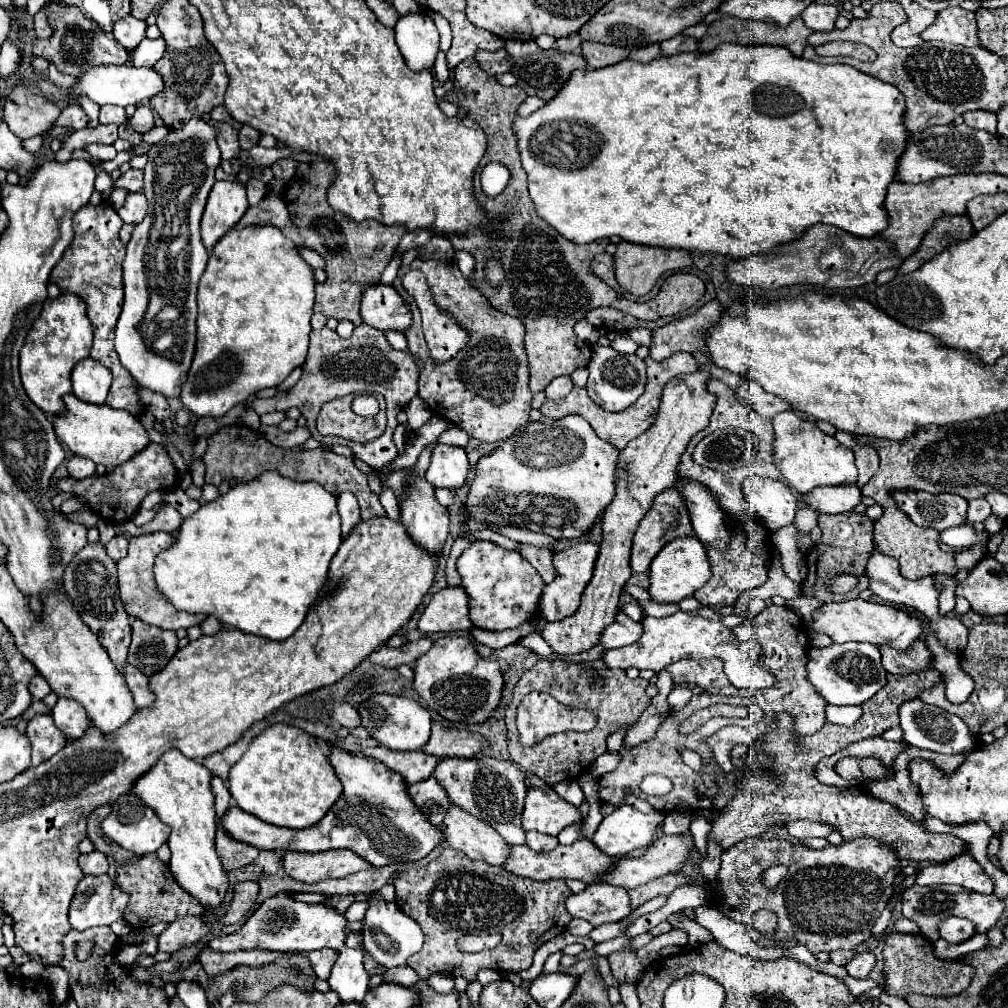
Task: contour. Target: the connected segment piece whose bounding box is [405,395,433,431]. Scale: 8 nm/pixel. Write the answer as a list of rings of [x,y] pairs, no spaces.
[[[415,395],[411,401],[409,401],[409,405],[405,407],[405,413],[407,413],[407,417],[409,417],[409,425],[411,425],[411,429],[419,429],[421,425],[425,425],[429,419],[431,419],[431,411],[429,411],[429,407],[425,407],[425,401],[421,401],[419,399],[419,395]]]

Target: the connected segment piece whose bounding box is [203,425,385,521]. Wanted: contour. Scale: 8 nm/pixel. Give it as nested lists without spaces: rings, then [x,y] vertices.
[[[237,425],[233,429],[233,435],[227,437],[227,445],[221,447],[221,437],[225,433],[219,433],[217,435],[211,435],[209,437],[209,447],[203,455],[203,463],[207,467],[207,473],[205,473],[205,483],[211,483],[211,485],[217,485],[221,481],[237,481],[237,483],[247,483],[247,481],[253,481],[253,479],[259,479],[265,471],[277,471],[281,473],[283,477],[289,477],[293,481],[315,481],[319,485],[323,485],[331,495],[339,497],[343,491],[351,491],[355,493],[357,501],[359,501],[359,507],[361,507],[361,519],[371,519],[375,515],[379,517],[385,517],[385,509],[381,507],[379,503],[379,497],[369,489],[367,485],[367,477],[355,467],[355,463],[343,455],[337,455],[333,451],[325,451],[325,449],[313,449],[313,451],[303,451],[301,447],[297,449],[281,449],[281,447],[275,447],[271,445],[261,433],[257,431],[251,431],[249,427],[241,427]]]

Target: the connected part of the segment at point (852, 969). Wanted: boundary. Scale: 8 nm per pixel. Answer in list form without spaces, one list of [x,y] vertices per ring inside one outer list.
[[[869,951],[869,953],[859,953],[859,955],[855,955],[855,957],[845,965],[845,969],[847,969],[847,973],[849,973],[851,977],[855,977],[855,979],[865,979],[865,977],[869,977],[873,965],[875,965],[875,955]]]

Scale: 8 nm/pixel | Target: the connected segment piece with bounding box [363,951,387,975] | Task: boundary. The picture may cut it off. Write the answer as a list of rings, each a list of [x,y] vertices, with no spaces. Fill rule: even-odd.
[[[363,951],[363,965],[365,965],[365,971],[367,971],[369,975],[381,975],[381,973],[387,971],[387,969],[381,967],[381,963],[377,963],[367,951]]]

